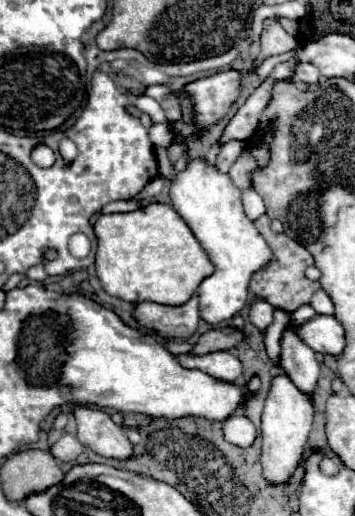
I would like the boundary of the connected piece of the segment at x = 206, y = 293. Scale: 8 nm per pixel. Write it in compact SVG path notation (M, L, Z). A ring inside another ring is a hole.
M154 146L160 174L170 180L172 206L190 226L208 258L214 264L214 274L204 278L198 286L200 316L208 324L220 324L238 314L248 300L248 284L254 272L268 266L272 250L258 234L254 224L246 218L242 208L242 192L230 182L228 174L218 172L206 160L192 160L182 172L174 172L165 148Z

